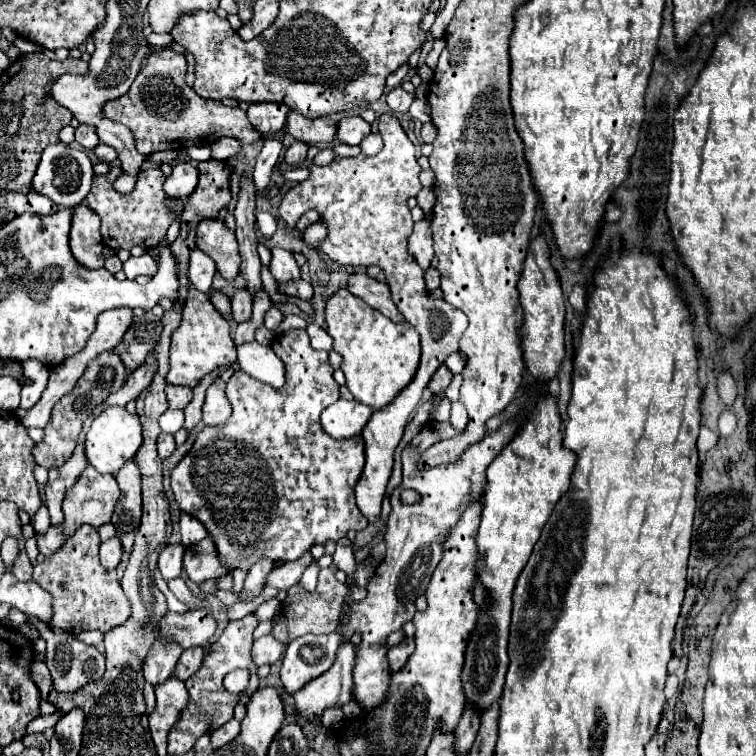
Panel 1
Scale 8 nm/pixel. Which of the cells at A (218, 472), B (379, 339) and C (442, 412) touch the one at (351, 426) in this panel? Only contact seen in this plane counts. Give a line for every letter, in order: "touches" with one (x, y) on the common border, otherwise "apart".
A: touches (326, 432)
B: touches (364, 404)
C: apart

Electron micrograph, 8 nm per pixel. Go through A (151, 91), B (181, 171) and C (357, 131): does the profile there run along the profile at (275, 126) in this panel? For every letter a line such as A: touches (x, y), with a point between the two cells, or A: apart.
A: touches (253, 126)
B: apart
C: apart

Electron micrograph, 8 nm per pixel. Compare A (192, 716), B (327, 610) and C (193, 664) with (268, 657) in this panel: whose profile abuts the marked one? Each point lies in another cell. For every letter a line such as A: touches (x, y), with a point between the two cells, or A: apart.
A: touches (251, 655)
B: touches (278, 640)
C: apart

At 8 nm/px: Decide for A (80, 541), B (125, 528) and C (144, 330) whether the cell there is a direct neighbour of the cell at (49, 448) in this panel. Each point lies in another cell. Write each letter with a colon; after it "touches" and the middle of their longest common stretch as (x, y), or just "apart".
A: apart
B: apart
C: touches (122, 360)

